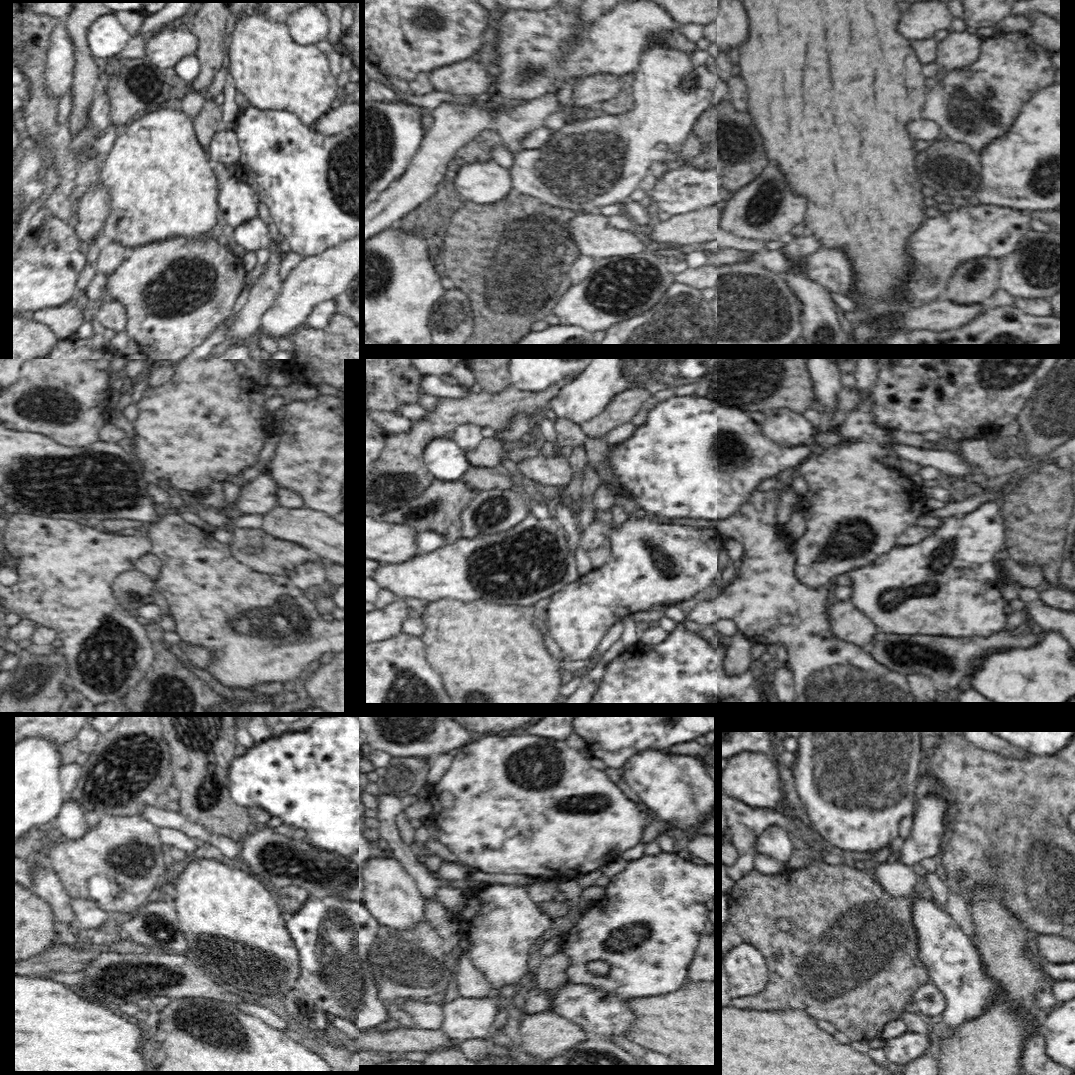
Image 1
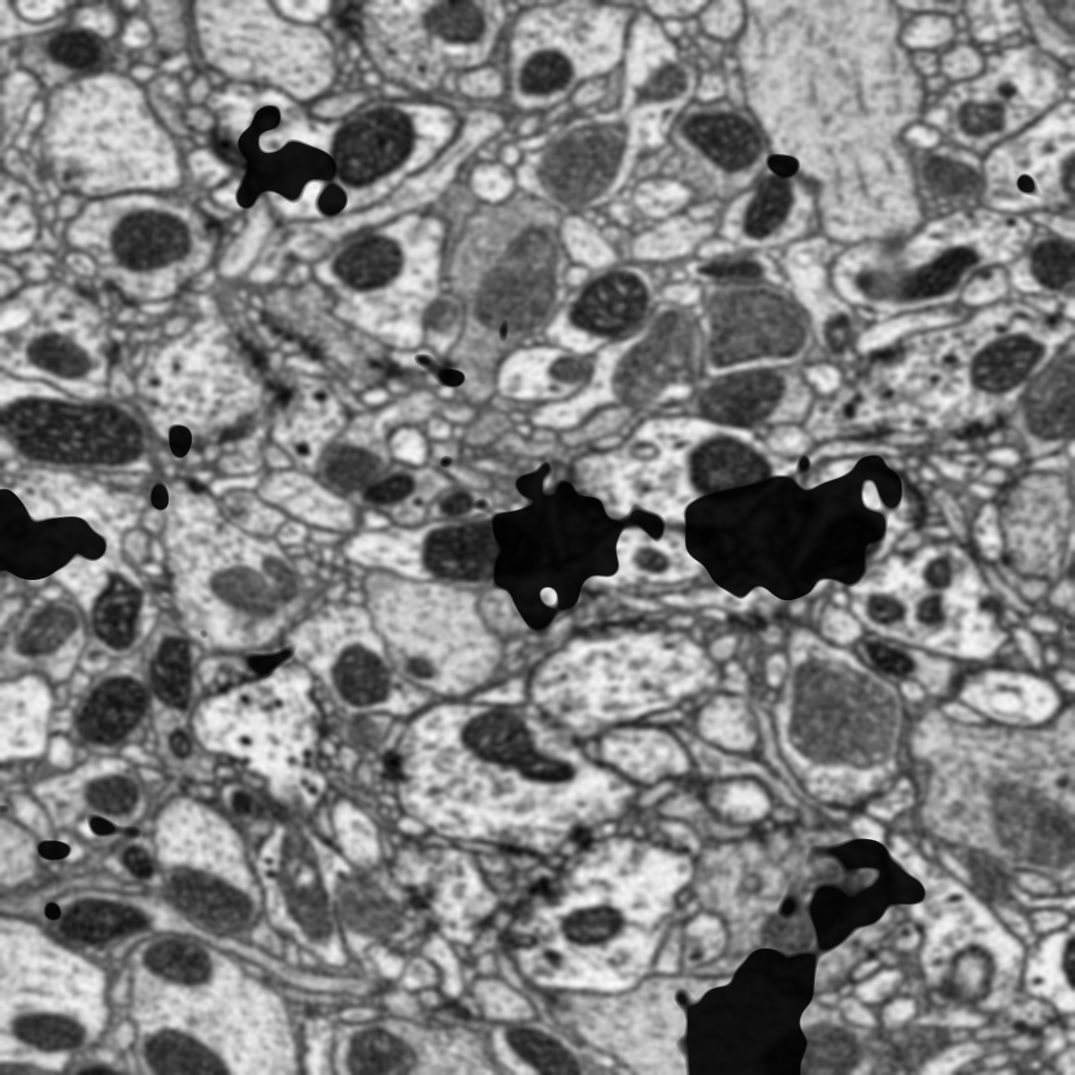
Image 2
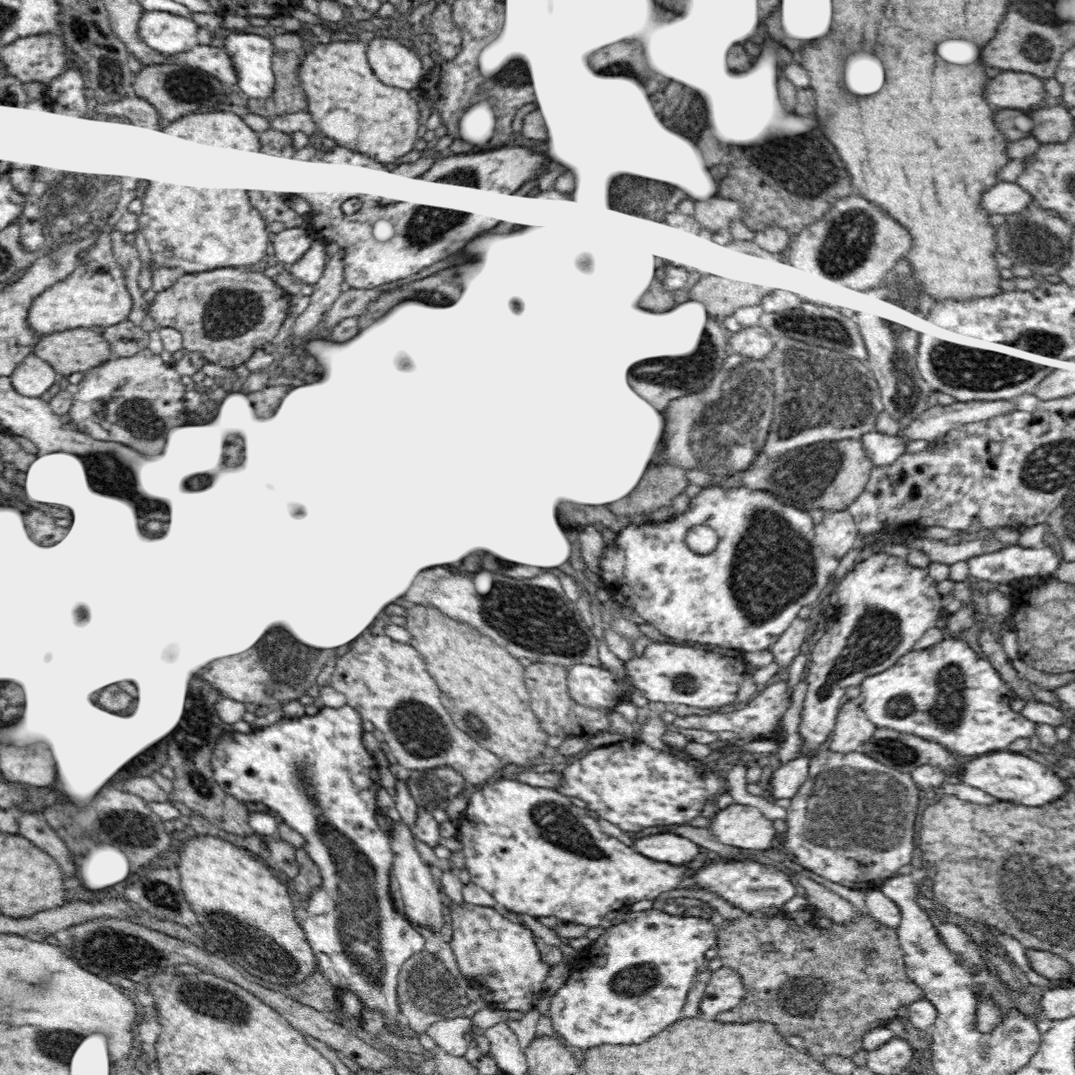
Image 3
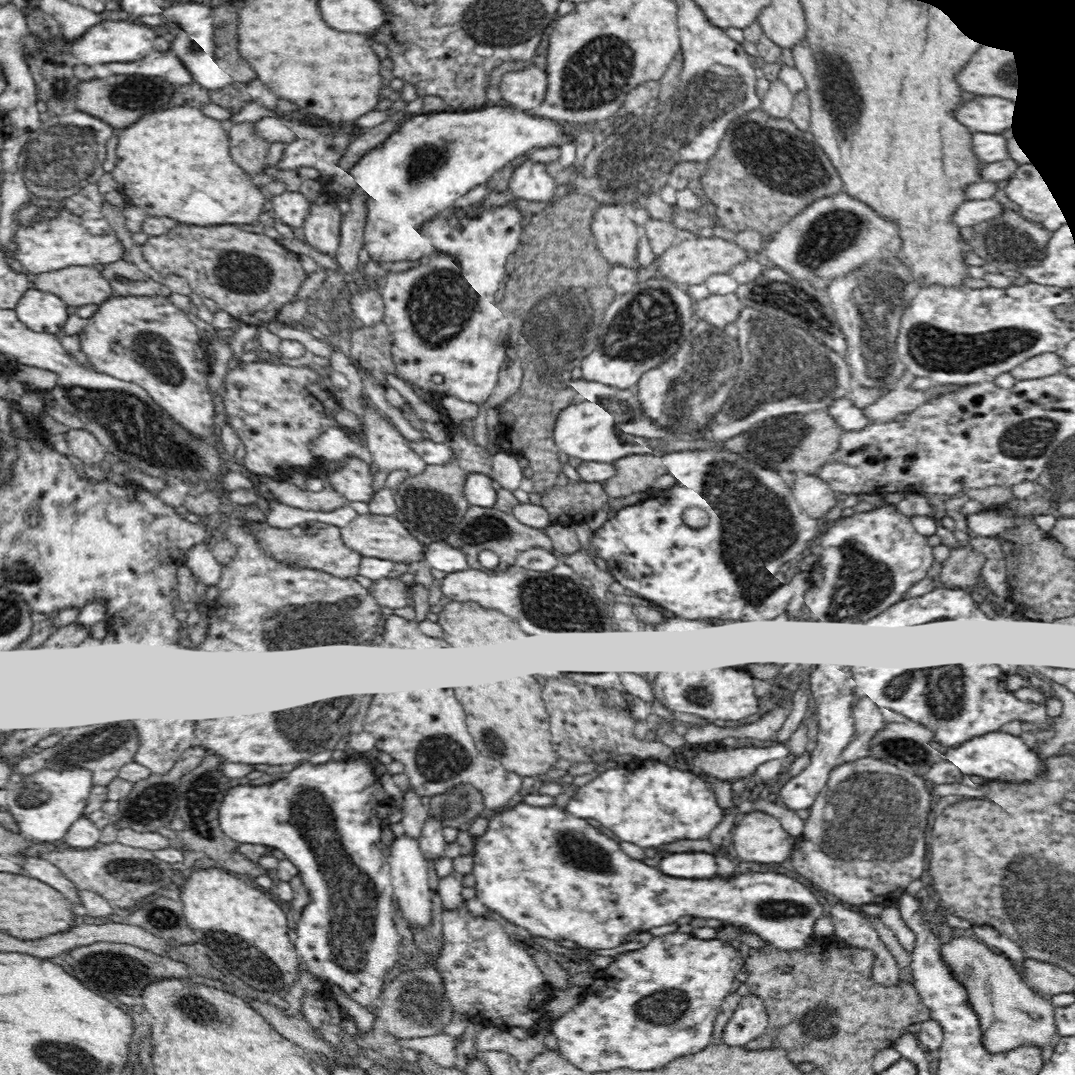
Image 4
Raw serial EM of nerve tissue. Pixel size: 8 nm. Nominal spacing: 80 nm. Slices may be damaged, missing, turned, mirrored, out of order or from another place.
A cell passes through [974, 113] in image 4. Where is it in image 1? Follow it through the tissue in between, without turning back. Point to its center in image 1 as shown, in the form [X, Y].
[922, 20]

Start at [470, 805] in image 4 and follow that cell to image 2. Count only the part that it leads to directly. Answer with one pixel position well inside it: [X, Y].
[364, 734]

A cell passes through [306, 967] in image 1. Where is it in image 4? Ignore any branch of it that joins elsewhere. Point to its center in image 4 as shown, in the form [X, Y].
[329, 817]

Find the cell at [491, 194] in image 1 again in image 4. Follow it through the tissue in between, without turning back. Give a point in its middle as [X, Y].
[530, 180]

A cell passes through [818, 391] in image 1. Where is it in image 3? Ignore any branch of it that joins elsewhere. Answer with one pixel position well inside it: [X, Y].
[883, 449]

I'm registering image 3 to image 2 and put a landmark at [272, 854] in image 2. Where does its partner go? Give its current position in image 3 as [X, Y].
[325, 917]

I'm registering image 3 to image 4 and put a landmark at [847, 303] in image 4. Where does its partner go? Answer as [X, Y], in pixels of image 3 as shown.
[876, 324]

